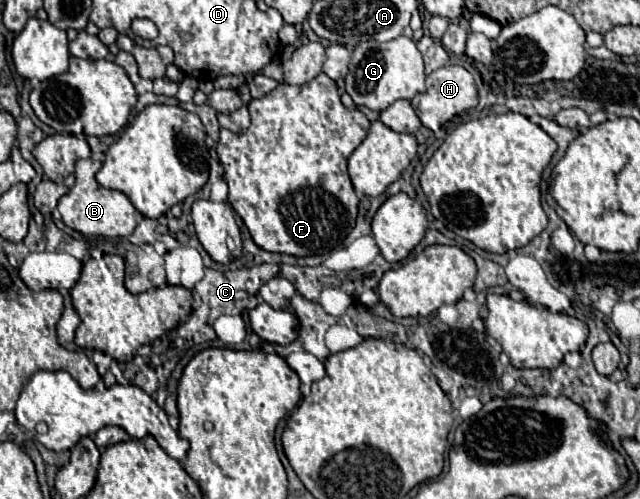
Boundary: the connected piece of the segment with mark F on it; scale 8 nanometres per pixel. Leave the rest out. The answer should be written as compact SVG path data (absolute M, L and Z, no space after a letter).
M327 74L315 76L301 86L277 84L265 98L249 104L251 126L243 134L221 130L217 146L219 160L229 184L229 204L243 218L257 246L267 252L293 256L329 254L353 230L357 218L357 196L347 174L347 158L369 132L369 120L361 110L343 106L335 82Z

